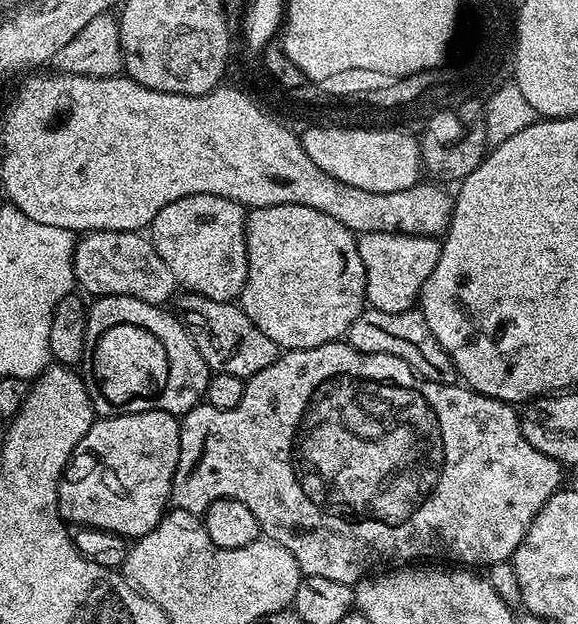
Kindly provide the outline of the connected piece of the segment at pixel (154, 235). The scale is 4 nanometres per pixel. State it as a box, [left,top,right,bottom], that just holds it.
[151,195,249,302]

